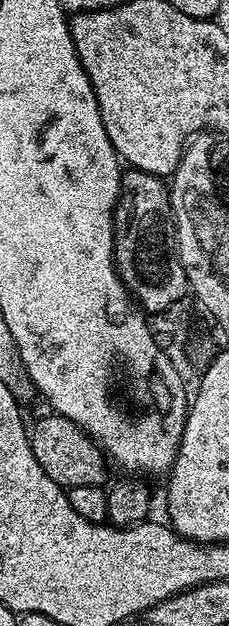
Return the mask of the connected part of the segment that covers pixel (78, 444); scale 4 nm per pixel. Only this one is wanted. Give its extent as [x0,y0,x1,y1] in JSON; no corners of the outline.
[30,415,109,491]

